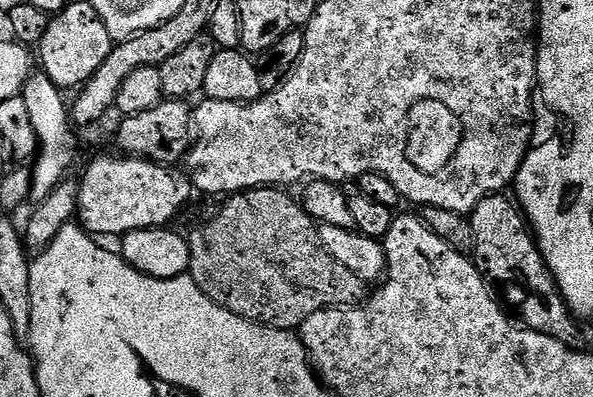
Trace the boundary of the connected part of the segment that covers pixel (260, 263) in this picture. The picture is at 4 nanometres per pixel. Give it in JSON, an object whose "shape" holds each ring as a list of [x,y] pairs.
{"shape":[[[255,187],[252,191],[239,191],[229,196],[223,202],[226,204],[215,213],[214,219],[200,224],[194,232],[189,232],[190,270],[188,274],[204,294],[212,301],[216,301],[216,305],[250,320],[251,323],[261,323],[263,327],[275,327],[281,331],[294,331],[301,328],[302,323],[308,321],[308,317],[312,317],[312,313],[317,311],[323,311],[329,307],[356,307],[365,303],[368,298],[368,290],[366,291],[368,283],[367,280],[356,277],[356,273],[352,273],[348,265],[340,265],[340,261],[336,261],[336,257],[332,257],[332,253],[324,249],[318,236],[319,224],[306,212],[305,206],[299,200],[297,203],[292,196],[285,195],[282,191],[285,190],[278,187]]]}

